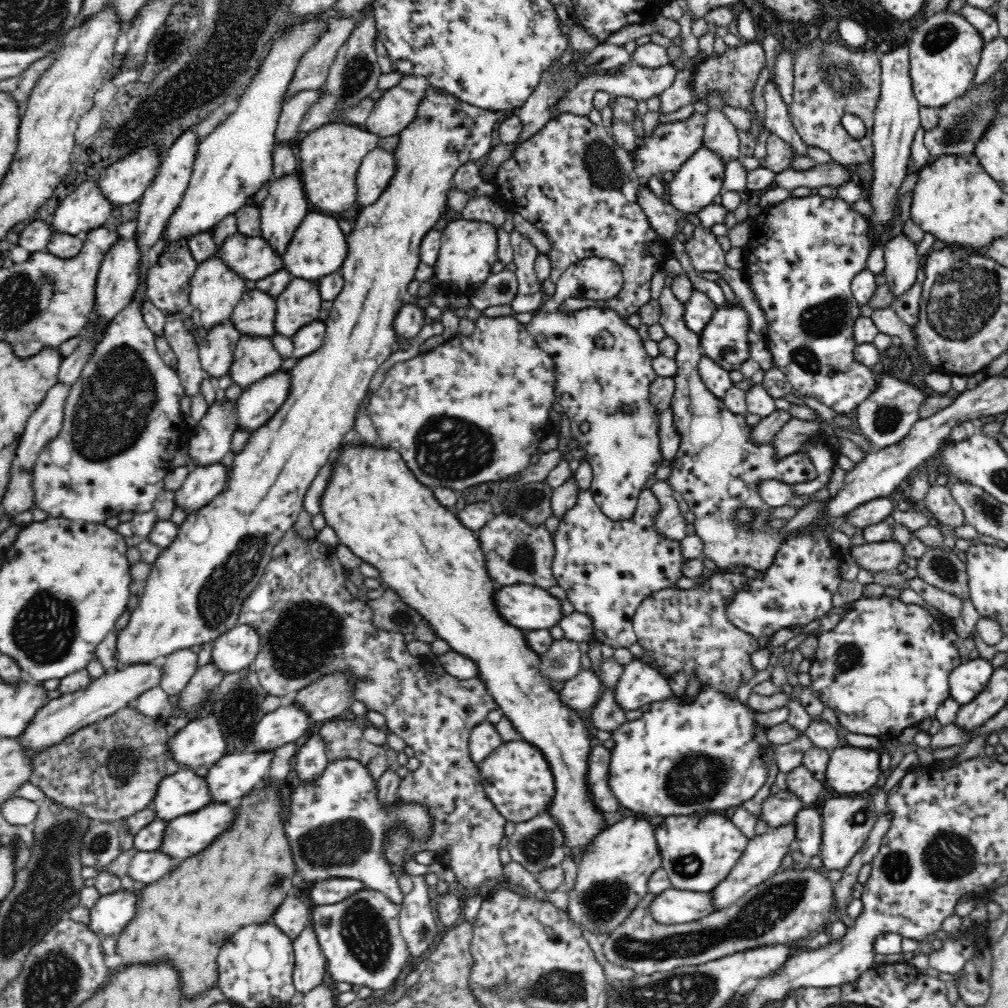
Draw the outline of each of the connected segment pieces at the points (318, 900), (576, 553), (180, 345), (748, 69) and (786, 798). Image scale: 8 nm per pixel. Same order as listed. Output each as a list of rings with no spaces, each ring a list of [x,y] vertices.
[[[336,878],[316,882],[310,896],[311,904],[314,906],[333,905],[351,897],[366,886],[359,880],[353,878]]]
[[[644,489],[640,494],[638,508],[632,518],[620,522],[608,519],[594,502],[590,490],[580,491],[577,503],[561,518],[553,538],[553,574],[557,585],[567,592],[567,598],[572,603],[574,611],[584,613],[592,619],[593,640],[613,649],[629,648],[637,643],[633,629],[633,614],[636,609],[649,594],[674,587],[676,580],[682,576],[682,566],[686,560],[680,549],[680,541],[666,539],[654,531],[652,522],[656,512],[660,510],[660,503],[650,489]]]
[[[168,314],[163,337],[176,353],[176,371],[180,384],[184,387],[184,394],[189,397],[201,394],[201,380],[206,376],[200,365],[199,346],[194,343],[194,337],[186,329],[184,322],[175,315]]]
[[[746,42],[736,47],[727,47],[722,54],[714,53],[705,57],[692,68],[692,78],[690,78],[690,91],[692,96],[700,102],[707,102],[710,95],[716,93],[722,103],[732,106],[732,108],[746,109],[750,114],[751,126],[747,130],[738,131],[738,139],[740,139],[741,156],[752,157],[754,148],[758,144],[758,137],[761,130],[765,128],[764,118],[758,116],[757,110],[753,105],[753,92],[756,81],[762,69],[766,66],[766,57],[764,56],[764,48],[760,42]]]
[[[785,789],[770,794],[763,800],[758,818],[775,829],[792,823],[798,811],[803,808],[800,797]]]

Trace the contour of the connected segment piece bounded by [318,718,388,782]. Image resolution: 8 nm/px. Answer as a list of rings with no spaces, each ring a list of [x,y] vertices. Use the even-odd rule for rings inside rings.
[[[335,718],[323,722],[318,729],[318,735],[324,741],[324,753],[328,762],[356,759],[368,769],[375,782],[387,771],[387,750],[382,745],[368,742],[364,738],[364,728],[356,726],[354,721]]]

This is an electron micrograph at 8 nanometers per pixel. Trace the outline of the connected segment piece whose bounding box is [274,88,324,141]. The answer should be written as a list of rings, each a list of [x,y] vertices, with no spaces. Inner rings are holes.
[[[310,89],[296,93],[289,101],[283,104],[276,126],[276,140],[292,140],[298,132],[298,124],[306,111],[318,99],[324,96],[324,90]]]

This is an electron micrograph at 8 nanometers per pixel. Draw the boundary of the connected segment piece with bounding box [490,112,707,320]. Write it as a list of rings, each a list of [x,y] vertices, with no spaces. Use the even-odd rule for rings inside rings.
[[[563,112],[556,119],[549,120],[542,130],[533,134],[528,140],[515,145],[510,152],[510,158],[498,167],[498,171],[490,184],[498,192],[500,200],[523,219],[532,223],[543,232],[551,244],[546,253],[550,259],[550,276],[542,281],[542,290],[550,297],[554,296],[556,283],[561,274],[579,260],[598,257],[616,262],[623,272],[623,289],[612,300],[592,301],[586,298],[577,300],[570,298],[562,304],[562,311],[576,311],[586,309],[612,310],[622,319],[627,320],[632,314],[639,312],[639,308],[651,300],[651,278],[654,270],[664,268],[670,253],[670,244],[663,242],[650,227],[643,208],[639,206],[637,187],[648,184],[651,176],[660,176],[671,172],[674,175],[680,166],[703,145],[703,134],[707,118],[698,113],[683,121],[668,124],[660,123],[653,135],[645,137],[644,146],[637,148],[635,155],[624,151],[614,141],[604,127],[594,125],[587,116]]]

